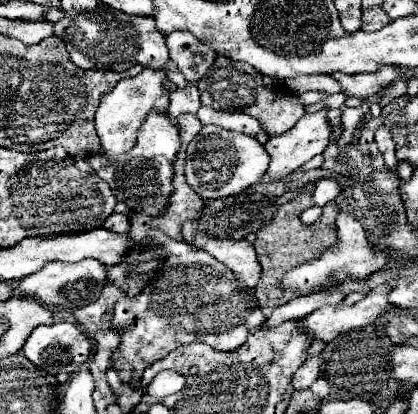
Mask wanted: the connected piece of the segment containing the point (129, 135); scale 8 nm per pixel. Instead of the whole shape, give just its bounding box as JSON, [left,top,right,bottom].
[96,69,166,161]

